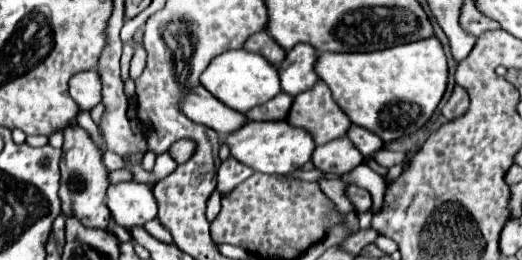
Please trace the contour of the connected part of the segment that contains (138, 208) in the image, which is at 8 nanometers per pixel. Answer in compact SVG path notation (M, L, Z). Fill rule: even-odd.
M118 182L108 190L108 208L120 226L144 226L156 216L152 188L140 182Z

